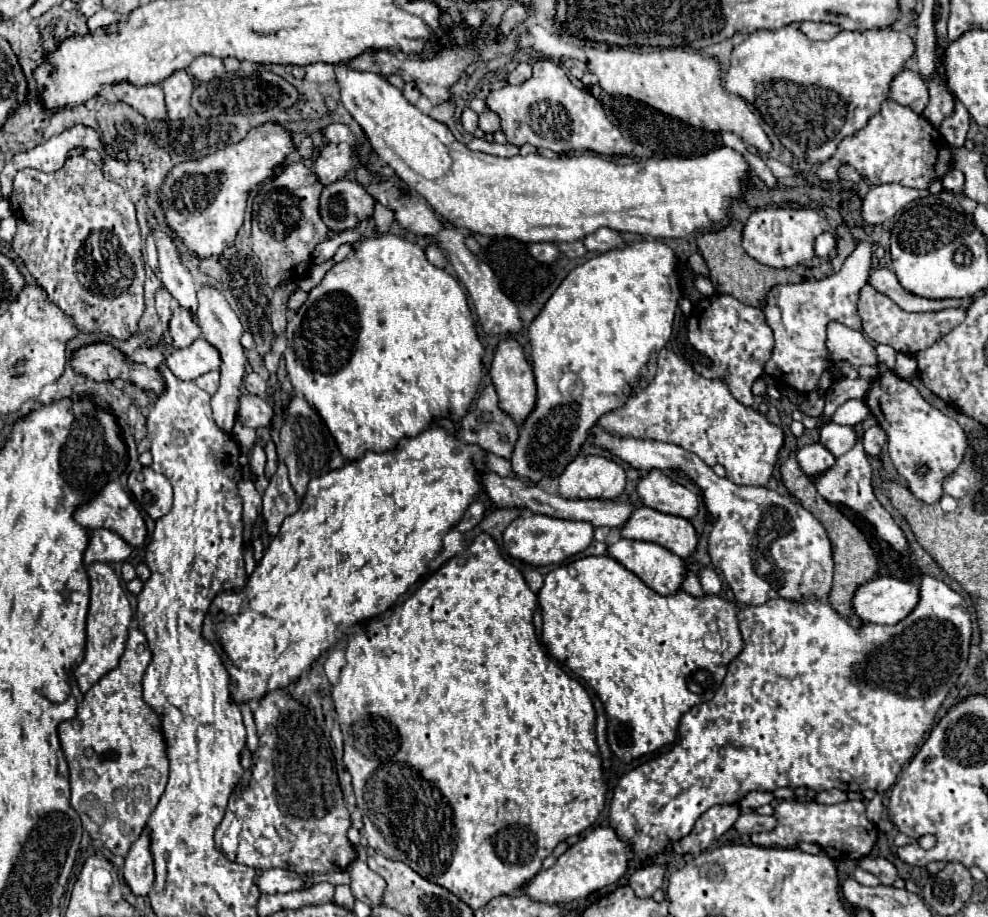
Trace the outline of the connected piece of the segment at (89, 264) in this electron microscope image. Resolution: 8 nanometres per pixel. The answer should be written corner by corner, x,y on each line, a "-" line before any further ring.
70,156
66,164
52,174
32,168
20,170
14,176
14,190
8,200
18,222
12,248
24,260
36,282
46,290
48,298
66,312
78,328
118,340
136,334
138,320
144,312
144,260
140,252
142,242
136,208
124,188
108,180
102,168
84,156

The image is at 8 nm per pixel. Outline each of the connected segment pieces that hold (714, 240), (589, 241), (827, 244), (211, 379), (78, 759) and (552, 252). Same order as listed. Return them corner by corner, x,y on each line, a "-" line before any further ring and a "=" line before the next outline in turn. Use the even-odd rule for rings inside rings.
730,222
718,232
706,232
696,236
698,252
706,260
706,266
710,270
710,280
716,286
716,292
734,296
736,300
742,300
742,304
750,304
756,308
762,308
766,300
766,292
776,286
776,284
792,284
792,282
802,282
804,274
802,268
806,266
796,266
796,268
770,268
764,264
758,264
754,258
746,256
742,248
742,224
740,222
=
600,228
592,234
588,234
584,240
584,246
586,250
590,252
608,252
608,250
614,250
614,248
624,248
626,242
622,240
622,236
610,228
=
822,232
816,242
814,242
814,250
818,256
828,256
830,250
834,248
834,240
832,240
832,234
830,232
=
212,370
212,372
204,374
204,376
200,376
200,378
196,380
196,384
198,384
202,390
206,390
208,394
214,394
214,392
218,390
218,378
220,378
218,370
=
132,626
132,628
130,628
130,634
128,634
128,640
126,640
126,650
124,650
124,654
122,654
122,658
120,658
120,664
118,664
114,670
110,670
104,678
100,678
100,680
84,694
84,700
82,700
80,706
78,706
76,718
74,718
74,720
66,720
66,722
62,722
62,724
58,726
60,744
62,744
62,750
64,750
68,768
70,768
70,784
74,786
74,790
72,790
72,808
78,812
78,816
80,816
84,828
88,830
88,834
90,834
92,838
102,840
104,846
106,846
112,854
120,854
120,856
126,856
128,850
130,850
130,846
132,846
132,844
138,840
138,836
142,834
142,830
144,830
144,826
146,826
146,820
148,820
150,814
154,812
154,808
156,808
156,804
158,804
158,800
160,800
160,796
162,796
162,792
164,792
164,788
166,788
166,780
168,780
166,744
164,744
162,732
160,732
160,728
158,728
158,726
160,726
160,716
158,716
156,712
152,712
152,708
146,706
144,700
142,700
142,676
144,676
144,672
146,672
146,668
148,668
148,664
150,664
151,660
152,654
150,650
148,650
146,636
144,636
136,626
=
538,242
538,244
530,244
530,254
534,256
534,260
542,262
542,264
550,264
558,258
558,248
556,244
550,242

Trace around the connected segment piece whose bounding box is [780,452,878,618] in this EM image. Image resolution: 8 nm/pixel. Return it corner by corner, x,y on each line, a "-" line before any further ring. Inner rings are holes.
790,452
788,460
784,460
780,464
780,474
782,474
782,482
784,486
788,488
788,492
800,500
800,504
812,512
820,524
826,528
826,534
832,542
832,558
834,558
834,582
832,582
832,590
828,594
828,600
830,600
830,606
844,618
852,618
854,616
854,610
852,610
852,596
856,592
856,588
860,584
866,584
868,580
872,580
872,576
876,574
878,570
878,562
876,562
876,556
872,552
872,548
868,546
866,538
862,536
862,532
838,510
834,508
830,502
826,502
822,496
818,496
816,492
816,486
812,484
812,480
798,468
798,462
796,462
796,452

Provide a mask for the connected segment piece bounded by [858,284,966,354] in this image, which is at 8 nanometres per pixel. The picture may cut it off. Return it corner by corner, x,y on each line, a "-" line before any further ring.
866,284
860,290
858,298
858,314
862,318
862,330
876,342
876,344
888,344
896,352
904,354
916,354
920,350
930,348
934,342
938,342
942,336
946,336
954,326
962,324
966,318
966,310
962,308
950,308
950,310
940,310
940,312
926,312
926,314
916,314
916,312
904,312
898,308
886,294
876,292
874,286

